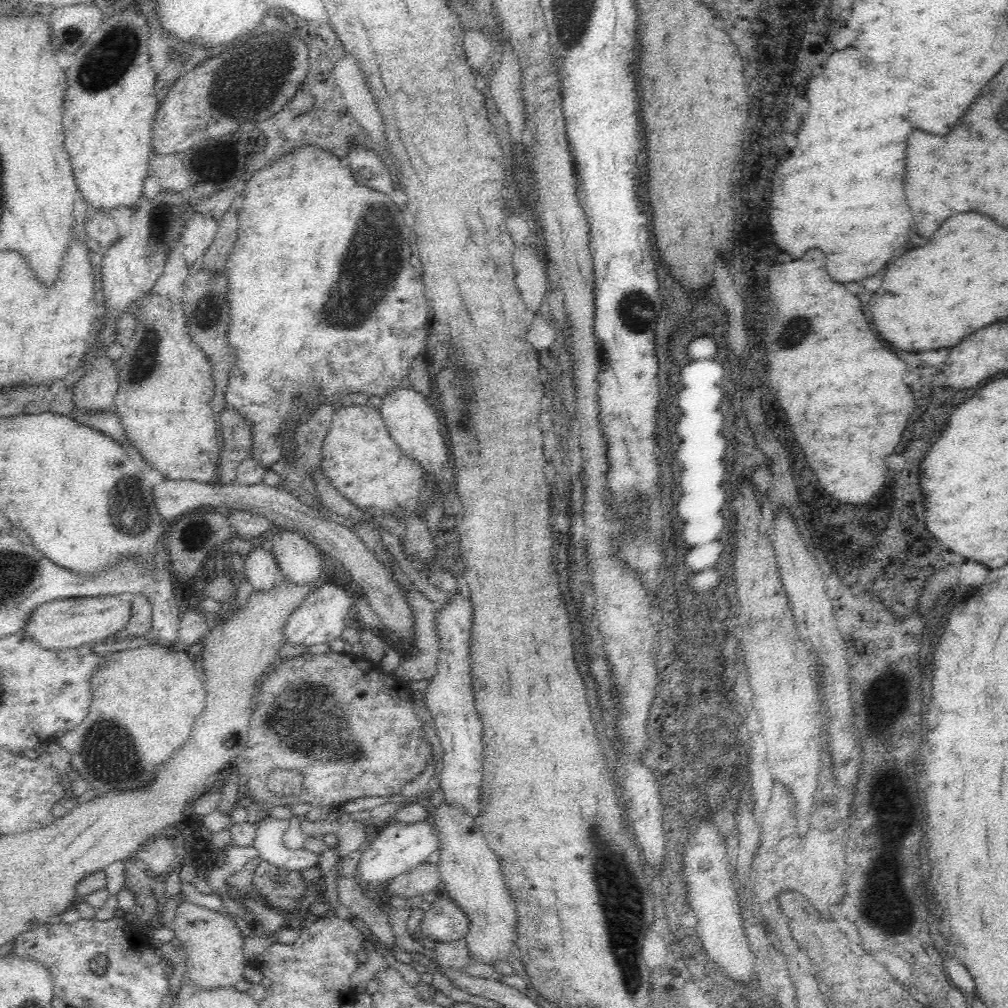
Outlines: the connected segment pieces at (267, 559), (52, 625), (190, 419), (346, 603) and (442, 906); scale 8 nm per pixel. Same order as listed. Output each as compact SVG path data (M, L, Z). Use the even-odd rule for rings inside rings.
M262 541L255 543L256 548L245 559L245 570L242 574L247 577L254 590L265 593L275 587L276 581L281 575L275 556L268 551L267 545ZM262 543L265 546L262 547Z
M118 595L76 597L44 603L34 608L21 630L38 642L40 647L59 651L78 648L89 643L100 643L107 636L122 630L128 618L130 618L130 603L120 602Z
M142 295L139 299L136 300L138 306L138 310L135 312L136 316L136 332L134 332L134 338L130 342L124 352L121 354L120 359L114 362L116 365L116 372L118 373L118 392L116 393L115 404L115 412L118 417L120 417L120 421L122 421L122 427L124 427L124 435L126 435L126 439L130 441L130 446L138 452L138 454L142 457L144 464L151 468L152 470L157 470L165 480L182 480L182 481L195 481L200 483L215 483L216 482L216 468L218 466L218 458L220 447L220 435L219 429L220 425L217 421L217 414L212 411L212 397L214 394L214 383L212 383L212 365L210 365L210 361L206 359L206 355L198 346L193 342L189 333L187 332L186 327L186 319L184 319L184 311L183 304L177 303L173 304L170 302L168 297L160 297L160 296L150 296L150 295Z
M324 581L316 587L288 616L282 633L284 633L284 644L300 646L312 646L313 644L328 643L330 640L340 638L344 628L346 612L350 610L352 603L346 592L336 583Z
M440 893L431 903L428 911L421 919L422 934L428 940L448 942L464 939L467 935L468 917L460 910L458 905L444 893Z

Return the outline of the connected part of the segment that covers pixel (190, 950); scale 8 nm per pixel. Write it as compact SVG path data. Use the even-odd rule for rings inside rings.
M185 900L176 906L171 929L185 948L185 976L196 989L209 991L230 988L243 979L244 969L248 966L242 955L242 944L245 940L236 927L234 917L223 915L220 911L210 911Z

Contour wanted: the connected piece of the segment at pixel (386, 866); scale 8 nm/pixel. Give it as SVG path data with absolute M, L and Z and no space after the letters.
M428 820L414 824L391 821L378 830L375 840L361 852L354 876L365 888L370 883L381 887L386 881L424 864L434 850L439 850L439 840Z

